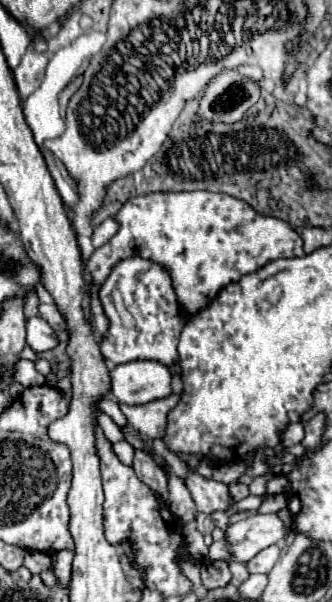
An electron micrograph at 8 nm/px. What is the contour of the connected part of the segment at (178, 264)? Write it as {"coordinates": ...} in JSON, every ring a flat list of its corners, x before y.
{"coordinates":[[197,190,197,192,153,192,153,194,145,194,145,196,133,196,119,208,119,212,113,216,113,220,119,222,119,232,107,244,97,248,89,256,89,260,85,262,85,270,93,278,93,284,89,290,93,326,101,338,107,334,109,320,101,308,101,300,99,300,97,292,99,292,101,284,107,280,113,266,121,260,141,256,141,258,147,258,147,260,161,264,173,280,173,288,175,288,181,312,183,314,197,314,201,308,209,306,215,300,215,296,221,288,225,288,231,282,237,282,241,276,263,268,271,260,293,258,293,256,303,254,301,236,297,232,293,236,293,228,285,220,259,214,243,200,237,200,237,198,223,194,223,192]]}

